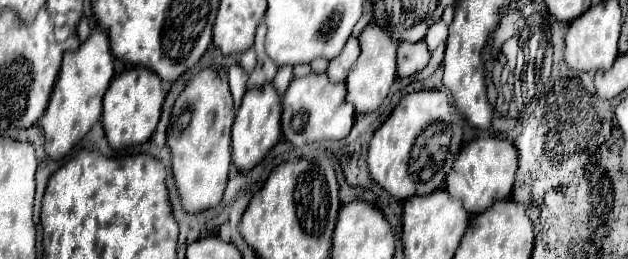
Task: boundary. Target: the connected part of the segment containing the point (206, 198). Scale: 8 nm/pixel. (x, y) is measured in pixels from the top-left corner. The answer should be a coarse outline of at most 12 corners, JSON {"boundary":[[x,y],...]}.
{"boundary":[[227,72],[173,106],[167,146],[187,212],[221,202],[231,166]]}

